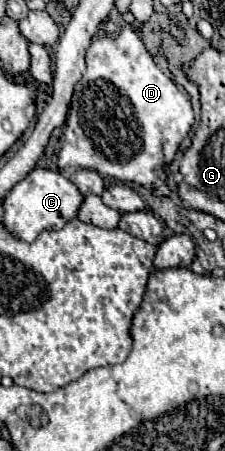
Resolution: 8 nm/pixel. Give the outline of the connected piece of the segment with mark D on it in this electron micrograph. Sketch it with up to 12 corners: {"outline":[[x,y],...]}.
{"outline":[[125,25],[95,37],[57,165],[169,197],[189,97]]}

